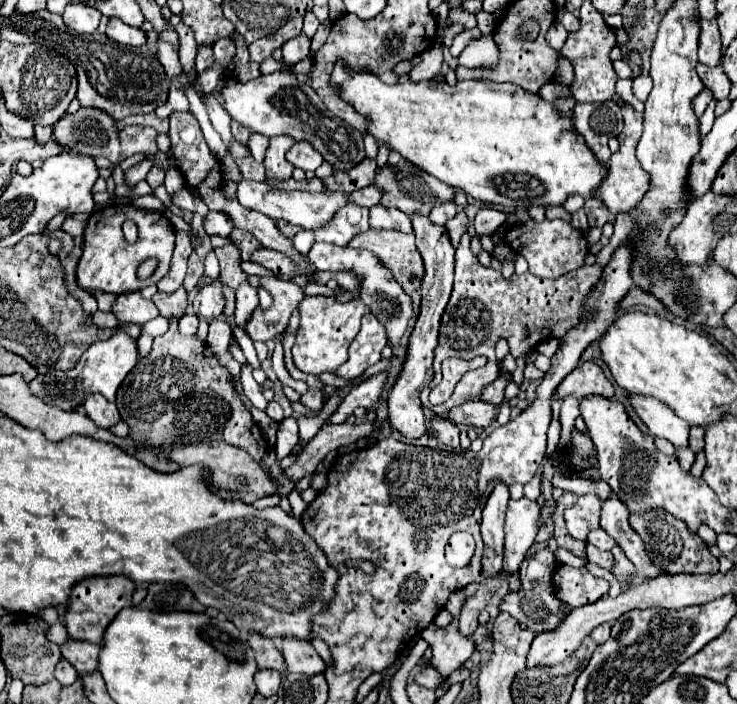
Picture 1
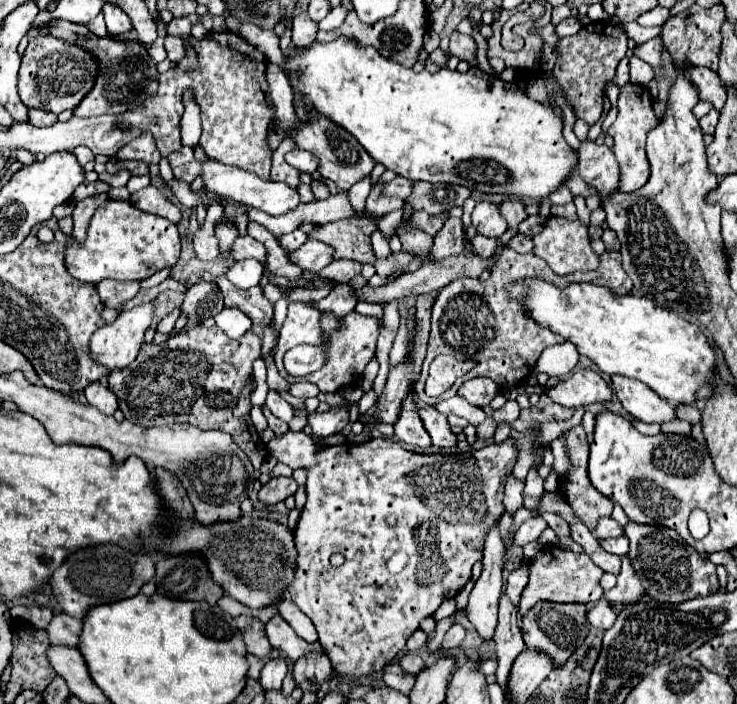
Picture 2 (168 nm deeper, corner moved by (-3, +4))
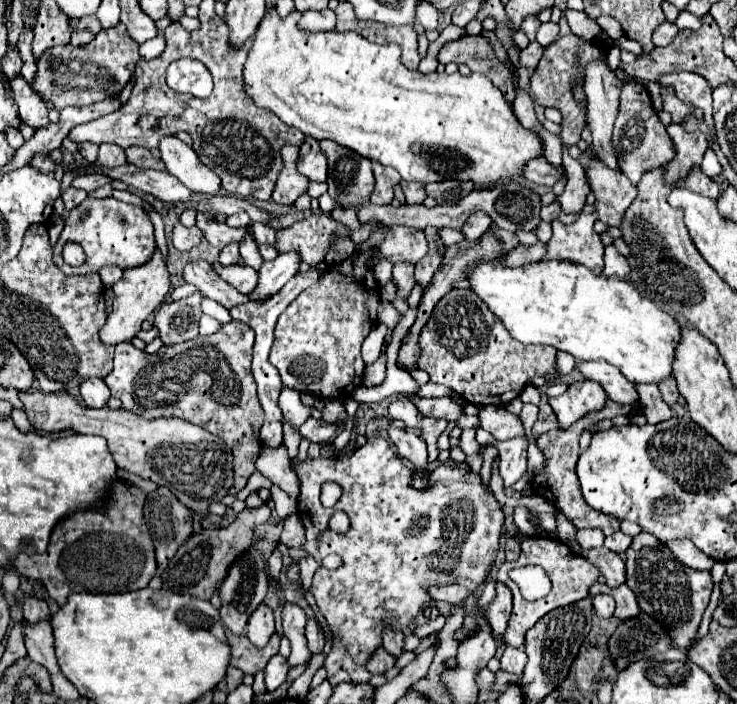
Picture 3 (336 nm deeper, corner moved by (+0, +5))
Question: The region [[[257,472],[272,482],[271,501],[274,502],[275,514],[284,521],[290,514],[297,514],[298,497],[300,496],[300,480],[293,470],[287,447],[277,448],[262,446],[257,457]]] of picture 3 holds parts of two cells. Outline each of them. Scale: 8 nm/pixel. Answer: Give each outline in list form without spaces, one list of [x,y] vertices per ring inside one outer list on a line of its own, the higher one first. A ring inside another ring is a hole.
[[[283,444],[274,449],[262,446],[255,468],[265,478],[269,478],[272,484],[276,484],[281,490],[284,490],[290,498],[298,500],[300,480],[293,470],[287,447],[284,447]]]
[[[276,484],[271,486],[271,501],[274,502],[275,514],[284,521],[290,514],[297,514],[298,500],[293,500],[289,495],[281,490]]]

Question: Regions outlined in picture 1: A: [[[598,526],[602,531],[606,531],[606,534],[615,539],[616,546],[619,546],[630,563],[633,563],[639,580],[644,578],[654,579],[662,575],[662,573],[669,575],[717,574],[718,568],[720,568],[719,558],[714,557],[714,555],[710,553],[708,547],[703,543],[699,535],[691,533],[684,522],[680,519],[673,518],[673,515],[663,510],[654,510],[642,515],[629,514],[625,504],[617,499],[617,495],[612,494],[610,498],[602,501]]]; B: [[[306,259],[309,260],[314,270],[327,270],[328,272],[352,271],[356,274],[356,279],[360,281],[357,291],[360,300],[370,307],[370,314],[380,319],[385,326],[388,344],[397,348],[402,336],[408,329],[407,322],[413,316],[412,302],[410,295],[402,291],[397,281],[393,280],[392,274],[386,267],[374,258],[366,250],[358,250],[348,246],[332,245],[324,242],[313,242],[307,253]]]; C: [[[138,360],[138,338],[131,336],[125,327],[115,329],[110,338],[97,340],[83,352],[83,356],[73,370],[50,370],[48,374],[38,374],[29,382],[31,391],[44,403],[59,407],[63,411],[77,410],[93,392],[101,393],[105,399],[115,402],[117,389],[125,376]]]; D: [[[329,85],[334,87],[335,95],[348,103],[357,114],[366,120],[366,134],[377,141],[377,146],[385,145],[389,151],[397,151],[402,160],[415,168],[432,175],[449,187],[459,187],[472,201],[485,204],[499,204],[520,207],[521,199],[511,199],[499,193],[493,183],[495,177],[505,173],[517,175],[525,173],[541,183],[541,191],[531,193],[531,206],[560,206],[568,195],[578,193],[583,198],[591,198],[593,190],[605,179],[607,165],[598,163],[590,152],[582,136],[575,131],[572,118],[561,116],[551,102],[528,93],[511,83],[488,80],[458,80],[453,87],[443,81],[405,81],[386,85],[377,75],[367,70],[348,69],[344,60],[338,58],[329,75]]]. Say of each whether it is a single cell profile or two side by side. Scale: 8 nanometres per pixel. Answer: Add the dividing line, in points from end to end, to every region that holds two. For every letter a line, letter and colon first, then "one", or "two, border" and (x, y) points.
A: two, border (630, 514), (628, 516), (629, 526), (643, 543), (650, 559), (663, 572)
B: one
C: one
D: one

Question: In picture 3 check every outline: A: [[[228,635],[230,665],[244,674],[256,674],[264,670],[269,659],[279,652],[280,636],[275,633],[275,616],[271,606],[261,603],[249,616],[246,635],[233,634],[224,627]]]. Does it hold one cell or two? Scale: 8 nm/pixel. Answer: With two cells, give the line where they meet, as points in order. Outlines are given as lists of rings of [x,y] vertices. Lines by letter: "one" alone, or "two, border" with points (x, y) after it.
A: two, border (274, 632), (262, 646), (255, 645), (246, 635)

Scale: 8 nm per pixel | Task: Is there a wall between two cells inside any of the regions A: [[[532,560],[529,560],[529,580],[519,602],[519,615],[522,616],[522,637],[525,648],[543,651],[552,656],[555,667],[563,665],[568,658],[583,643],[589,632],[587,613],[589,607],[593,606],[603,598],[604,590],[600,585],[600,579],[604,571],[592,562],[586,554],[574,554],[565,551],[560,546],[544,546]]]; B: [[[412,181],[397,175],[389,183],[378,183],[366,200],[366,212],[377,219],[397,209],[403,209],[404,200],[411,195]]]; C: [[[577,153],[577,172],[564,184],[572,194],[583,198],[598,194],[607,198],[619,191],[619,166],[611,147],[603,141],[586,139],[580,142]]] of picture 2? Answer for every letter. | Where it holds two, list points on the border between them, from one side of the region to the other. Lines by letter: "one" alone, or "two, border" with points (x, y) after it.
A: two, border (588, 607), (583, 603), (541, 599), (522, 616)
B: two, border (382, 183), (380, 191), (384, 195), (399, 197), (403, 200)
C: two, border (577, 171), (579, 176), (598, 193)

